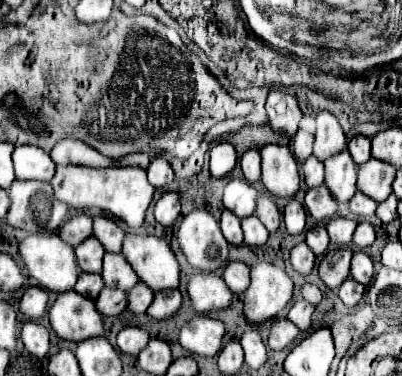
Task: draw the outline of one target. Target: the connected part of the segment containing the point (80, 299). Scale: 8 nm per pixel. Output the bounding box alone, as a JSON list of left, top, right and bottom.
[48,289,104,341]

